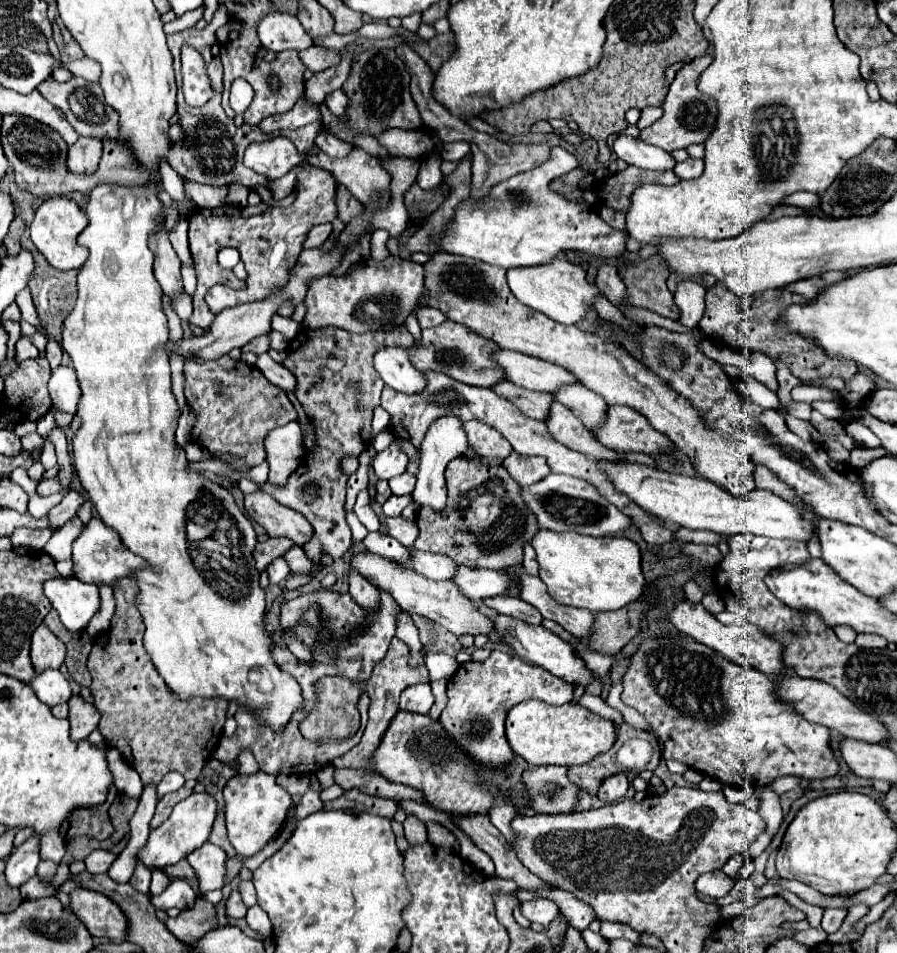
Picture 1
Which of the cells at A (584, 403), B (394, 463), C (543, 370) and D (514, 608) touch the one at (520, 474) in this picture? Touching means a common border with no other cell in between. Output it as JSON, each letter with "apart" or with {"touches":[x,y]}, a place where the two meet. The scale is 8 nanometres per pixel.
{"A":"apart","B":"apart","C":"apart","D":"apart"}

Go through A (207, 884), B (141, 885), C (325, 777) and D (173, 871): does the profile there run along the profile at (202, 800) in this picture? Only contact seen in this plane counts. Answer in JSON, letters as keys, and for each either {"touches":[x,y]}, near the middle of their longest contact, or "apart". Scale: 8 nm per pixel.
{"A":{"touches":[198,847]},"B":{"touches":[144,863]},"C":"apart","D":{"touches":[174,863]}}

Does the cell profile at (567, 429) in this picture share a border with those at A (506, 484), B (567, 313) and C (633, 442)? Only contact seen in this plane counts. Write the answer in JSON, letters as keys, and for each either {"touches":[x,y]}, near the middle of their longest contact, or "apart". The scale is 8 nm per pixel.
{"A":"apart","B":"apart","C":{"touches":[601,443]}}

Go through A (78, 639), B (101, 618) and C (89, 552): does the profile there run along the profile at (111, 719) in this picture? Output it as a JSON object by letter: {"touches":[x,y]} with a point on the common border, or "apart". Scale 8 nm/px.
{"A":{"touches":[86,664]},"B":{"touches":[112,615]},"C":{"touches":[119,578]}}

